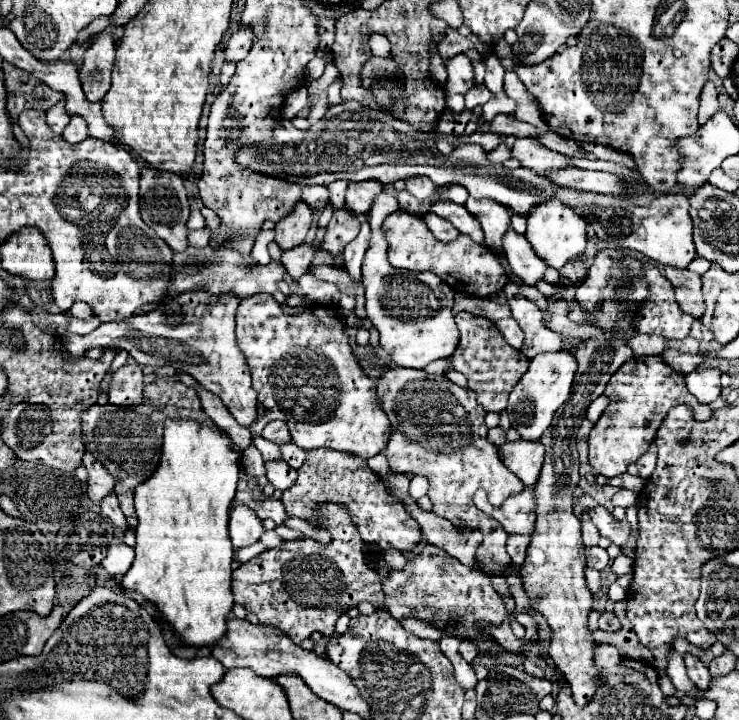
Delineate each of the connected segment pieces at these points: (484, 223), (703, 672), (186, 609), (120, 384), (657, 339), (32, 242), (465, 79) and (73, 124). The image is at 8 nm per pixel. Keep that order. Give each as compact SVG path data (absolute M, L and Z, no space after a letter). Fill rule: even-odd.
M468 199L466 205L470 215L474 215L480 221L480 227L486 235L486 245L500 249L502 247L502 237L510 225L510 211L504 209L500 203L490 201L490 199Z
M684 655L684 661L686 661L688 677L694 681L694 685L698 689L708 689L708 685L710 685L710 673L704 667L704 663L698 657L692 657L692 655Z
M166 419L158 469L134 491L138 517L136 559L120 585L122 589L144 593L186 643L216 643L226 635L226 613L230 613L234 605L230 591L234 547L228 537L228 511L236 493L240 459L242 449L238 449L218 427L192 419Z
M132 363L120 367L112 375L108 389L108 403L118 407L130 407L142 403L142 369Z
M634 335L632 341L628 341L628 345L634 351L634 357L642 357L642 355L660 355L666 349L666 339L660 335Z
M24 227L2 243L2 267L10 275L32 281L54 277L54 259L46 237L36 227Z
M456 55L448 61L448 79L445 83L444 92L446 96L451 94L465 94L475 85L472 61L466 55Z
M76 115L76 117L70 119L70 123L68 123L68 127L64 129L62 135L64 135L66 141L70 141L70 143L80 143L80 141L84 141L84 139L88 137L88 127L86 127L84 119Z

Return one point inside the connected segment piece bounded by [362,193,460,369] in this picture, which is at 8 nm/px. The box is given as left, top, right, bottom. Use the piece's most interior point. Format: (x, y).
(414, 319)

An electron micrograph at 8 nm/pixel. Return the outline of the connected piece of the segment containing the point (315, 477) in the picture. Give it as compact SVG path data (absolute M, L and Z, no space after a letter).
M314 449L308 451L304 465L298 469L298 481L294 487L284 491L284 509L290 517L300 517L304 521L318 522L315 509L322 503L338 503L348 509L352 523L356 525L360 539L364 543L374 543L380 549L398 549L402 553L412 551L422 541L422 529L406 513L406 507L400 499L392 497L386 489L384 481L372 473L368 463L360 457L330 451L330 449Z

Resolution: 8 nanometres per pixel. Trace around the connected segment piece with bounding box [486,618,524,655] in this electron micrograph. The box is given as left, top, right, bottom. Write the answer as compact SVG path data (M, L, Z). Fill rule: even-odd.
M508 618L504 620L502 625L498 628L494 628L491 625L487 625L486 629L490 632L493 638L509 653L520 654L521 646L524 640L517 639L510 625Z

